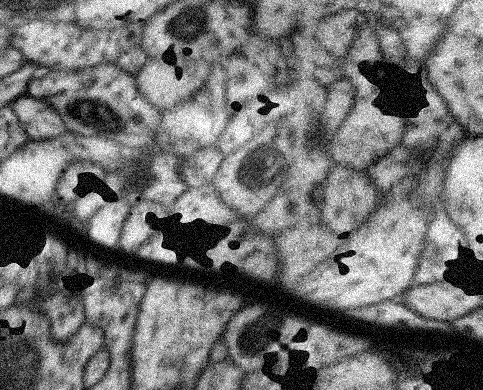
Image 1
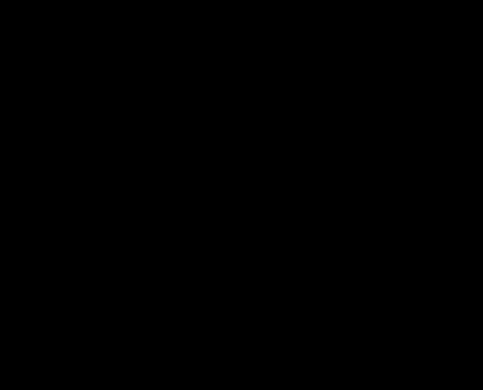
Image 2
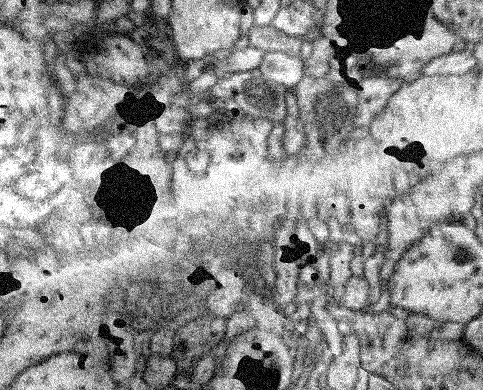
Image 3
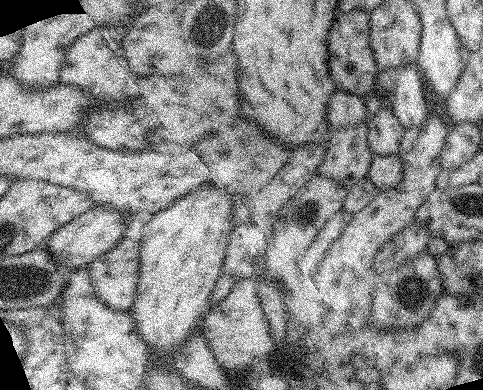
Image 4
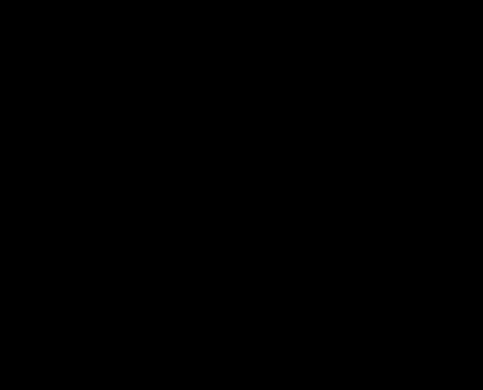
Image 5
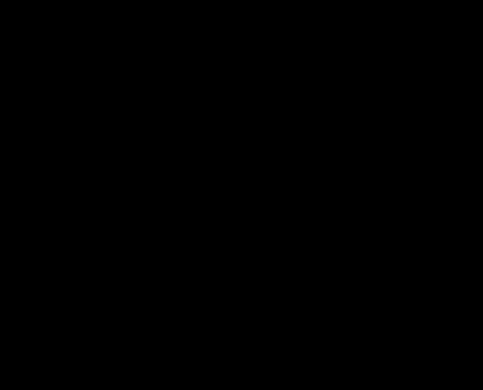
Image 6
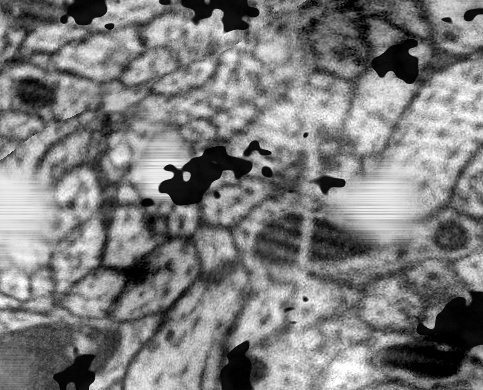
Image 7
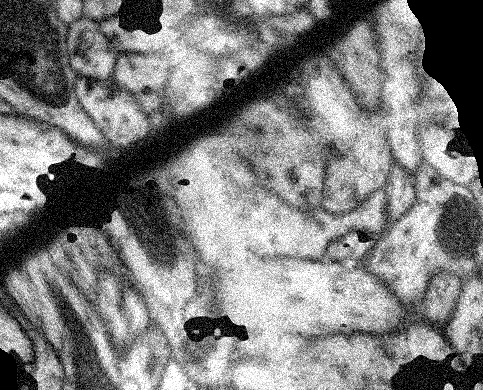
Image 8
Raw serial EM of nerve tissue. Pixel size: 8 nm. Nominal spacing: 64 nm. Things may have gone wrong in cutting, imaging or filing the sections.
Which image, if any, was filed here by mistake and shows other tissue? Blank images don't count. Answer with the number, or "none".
3

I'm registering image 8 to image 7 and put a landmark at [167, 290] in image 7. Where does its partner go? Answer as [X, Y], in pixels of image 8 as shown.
[110, 125]

